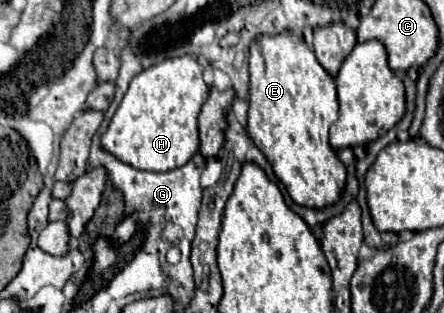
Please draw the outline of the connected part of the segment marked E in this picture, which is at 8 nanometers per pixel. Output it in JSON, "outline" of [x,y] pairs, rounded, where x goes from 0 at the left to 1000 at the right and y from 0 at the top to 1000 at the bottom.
{"outline":[[[633,105],[615,118],[583,118],[565,144],[561,233],[565,233],[565,310],[561,310],[561,374],[556,419],[570,457],[588,476],[615,534],[619,565],[642,591],[655,636],[696,668],[732,668],[755,655],[782,585],[782,546],[759,502],[759,482],[741,463],[741,412],[764,374],[759,284],[750,246],[714,201],[709,169],[687,131],[673,131],[655,105]]]}

